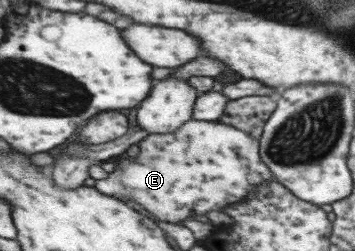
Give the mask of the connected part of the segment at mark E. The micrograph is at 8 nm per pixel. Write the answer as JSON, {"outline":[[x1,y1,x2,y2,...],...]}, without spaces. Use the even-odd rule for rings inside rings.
{"outline":[[193,119,177,132,150,134,138,146,141,156,134,161,126,156,116,158,117,168,107,178,96,180,94,186,103,194,128,204,129,200,143,202,145,210,163,222,182,223,197,214,205,216,211,210,243,202,249,192,256,192,261,185,276,180,276,174,261,159,260,139,220,121],[189,182,191,186,181,186],[207,186,211,188,205,190],[211,192,217,196,211,196]]}

